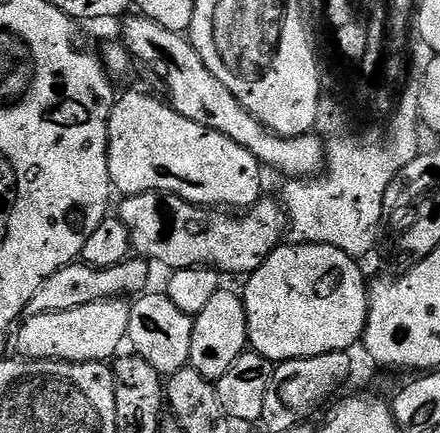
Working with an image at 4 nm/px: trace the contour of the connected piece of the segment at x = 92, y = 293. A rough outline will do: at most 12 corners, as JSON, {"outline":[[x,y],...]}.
{"outline":[[81,261],[52,273],[25,314],[60,313],[147,290],[151,264]]}

